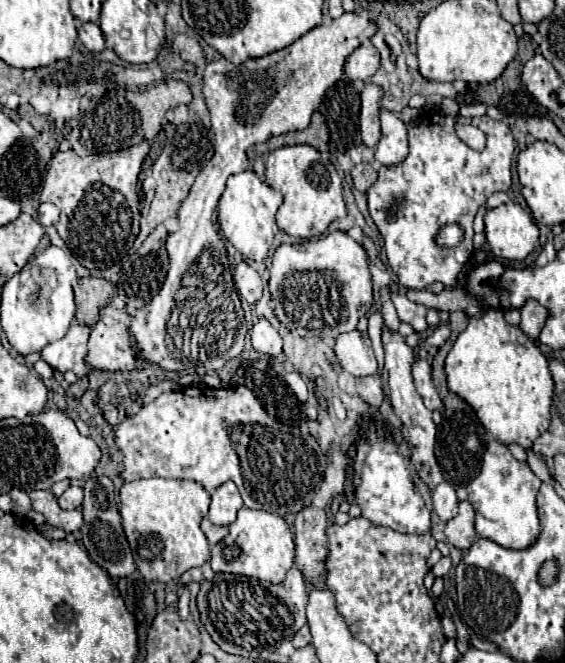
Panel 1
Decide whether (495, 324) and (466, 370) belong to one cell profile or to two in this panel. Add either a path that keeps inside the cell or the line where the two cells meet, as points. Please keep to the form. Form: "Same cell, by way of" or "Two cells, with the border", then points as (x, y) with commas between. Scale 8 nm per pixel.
Same cell, by way of (471, 352)

